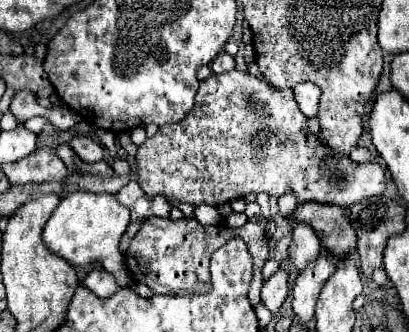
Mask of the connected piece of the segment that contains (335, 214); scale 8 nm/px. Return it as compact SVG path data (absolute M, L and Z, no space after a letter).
M305 203L305 207L297 205L291 221L311 225L321 239L321 247L339 257L357 251L357 233L351 227L351 217L341 207L321 203Z

